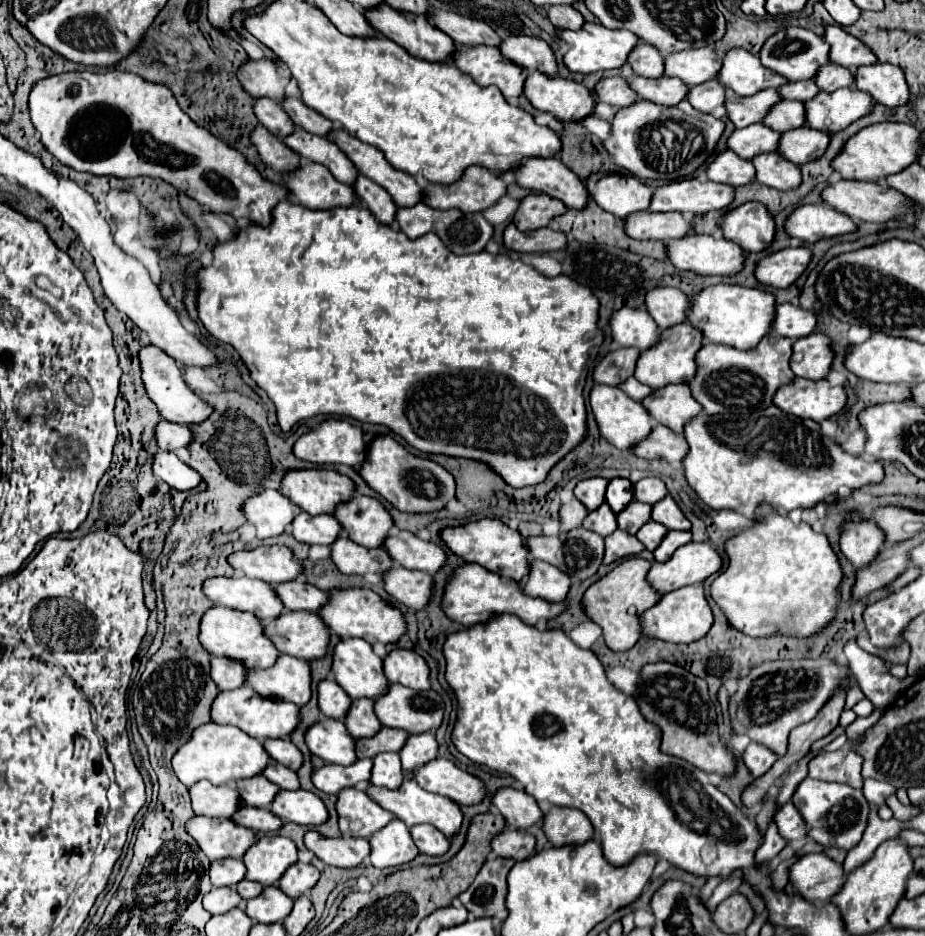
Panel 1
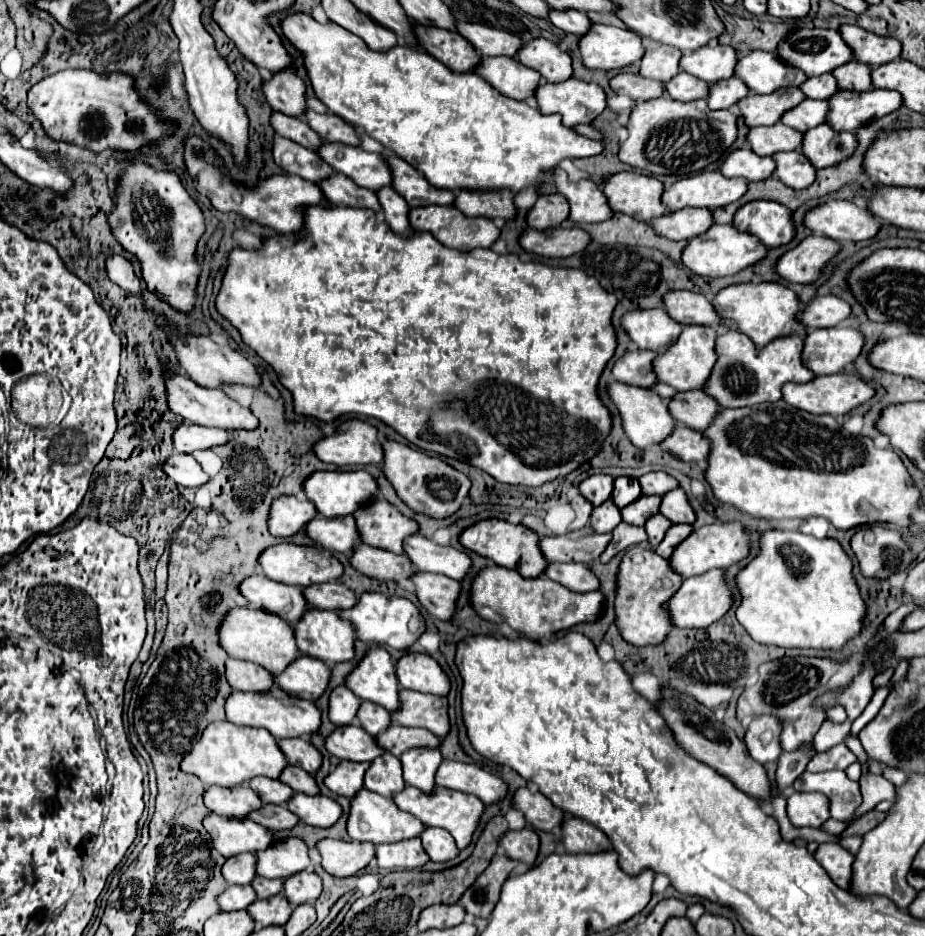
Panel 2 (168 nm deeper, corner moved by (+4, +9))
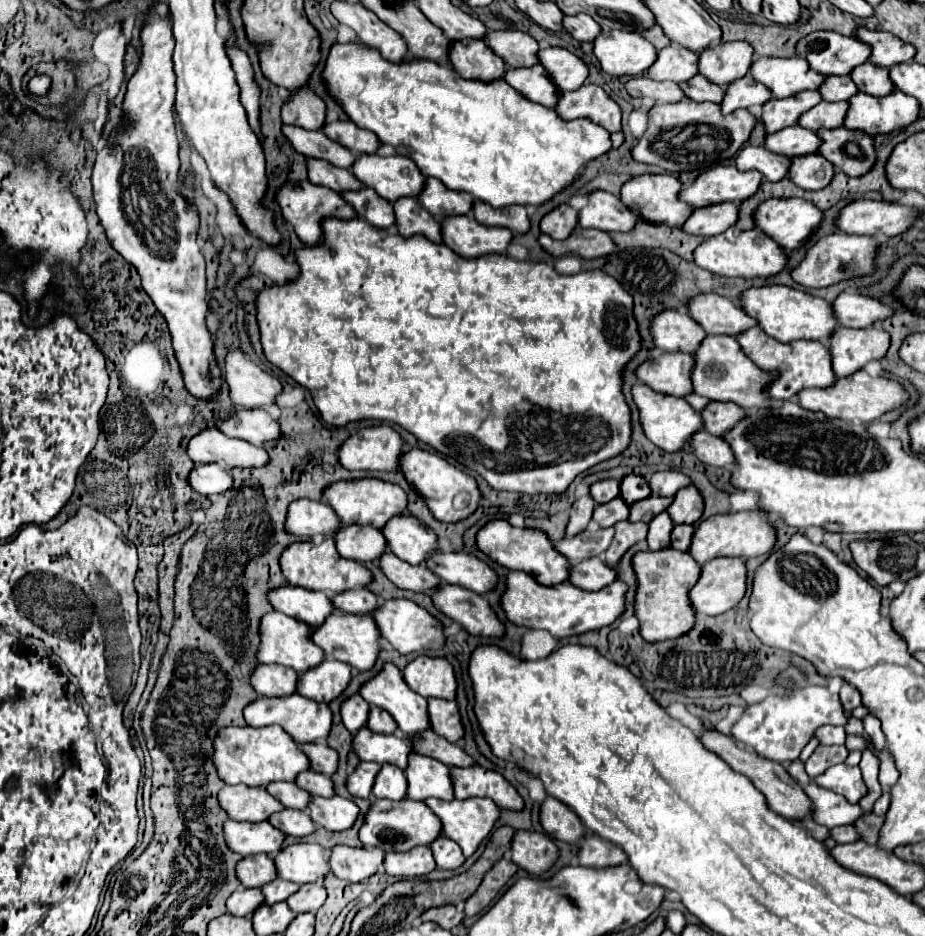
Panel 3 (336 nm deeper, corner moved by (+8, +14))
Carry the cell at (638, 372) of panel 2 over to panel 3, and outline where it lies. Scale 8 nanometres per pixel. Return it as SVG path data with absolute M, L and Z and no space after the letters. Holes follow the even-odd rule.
M668 352L656 360L644 362L636 374L642 382L646 382L652 390L672 394L672 396L688 396L694 392L692 386L692 370L694 356L682 352Z

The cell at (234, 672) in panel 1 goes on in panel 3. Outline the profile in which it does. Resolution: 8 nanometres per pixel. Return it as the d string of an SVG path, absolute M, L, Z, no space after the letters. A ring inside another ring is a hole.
M262 664L254 670L250 682L260 696L290 696L296 692L298 672L278 664Z

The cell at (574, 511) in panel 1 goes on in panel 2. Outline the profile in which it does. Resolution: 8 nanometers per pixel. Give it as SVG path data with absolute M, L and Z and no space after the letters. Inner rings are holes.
M576 495L576 497L570 501L570 505L572 505L576 517L574 517L574 521L570 523L568 529L570 529L570 531L576 531L576 529L582 529L584 525L588 525L588 519L590 519L590 513L592 513L594 505L592 505L590 501L586 501L582 495Z

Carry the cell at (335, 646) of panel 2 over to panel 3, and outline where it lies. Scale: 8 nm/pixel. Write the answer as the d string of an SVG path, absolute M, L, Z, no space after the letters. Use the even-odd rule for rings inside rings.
M334 614L320 628L314 628L312 640L326 652L326 656L346 662L362 672L374 668L376 658L382 650L378 626L374 624L374 618L370 614L358 614L358 616L356 614Z

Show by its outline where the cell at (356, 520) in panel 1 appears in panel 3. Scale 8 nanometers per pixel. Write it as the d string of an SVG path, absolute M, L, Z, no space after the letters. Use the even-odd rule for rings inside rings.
M410 514L396 516L382 532L386 536L388 550L408 564L422 564L428 556L440 552L436 532Z

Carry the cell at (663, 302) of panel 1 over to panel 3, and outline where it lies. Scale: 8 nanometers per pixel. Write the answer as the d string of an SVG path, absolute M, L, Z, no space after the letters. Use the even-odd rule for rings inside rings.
M698 294L692 298L690 314L708 334L740 336L748 328L758 326L758 320L748 316L740 304L718 294Z

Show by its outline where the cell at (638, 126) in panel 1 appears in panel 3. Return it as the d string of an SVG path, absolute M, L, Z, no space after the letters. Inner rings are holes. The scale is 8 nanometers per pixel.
M682 100L676 104L658 104L650 110L650 122L646 134L638 140L632 150L634 160L644 164L660 166L668 172L706 170L722 164L724 160L736 158L738 150L748 142L758 118L748 110L736 110L728 116L722 114L714 102Z

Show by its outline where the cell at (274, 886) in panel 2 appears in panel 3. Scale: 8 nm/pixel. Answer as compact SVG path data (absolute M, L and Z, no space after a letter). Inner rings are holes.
M274 880L272 884L266 884L266 888L262 888L266 904L276 904L276 902L284 902L286 898L290 898L294 892L298 890L298 884L292 882L284 882L284 880Z

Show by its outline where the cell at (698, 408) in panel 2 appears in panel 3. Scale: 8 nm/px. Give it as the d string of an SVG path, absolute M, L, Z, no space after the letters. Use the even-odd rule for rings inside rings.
M712 402L702 412L704 428L714 436L722 436L724 432L730 432L730 428L734 428L734 424L738 424L742 416L748 416L748 412L732 402Z

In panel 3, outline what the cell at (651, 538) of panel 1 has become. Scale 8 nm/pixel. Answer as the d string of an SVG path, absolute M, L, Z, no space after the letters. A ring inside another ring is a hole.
M662 512L648 526L650 526L650 530L648 530L648 538L646 540L648 540L650 550L670 548L670 532L674 528L672 518L666 512Z

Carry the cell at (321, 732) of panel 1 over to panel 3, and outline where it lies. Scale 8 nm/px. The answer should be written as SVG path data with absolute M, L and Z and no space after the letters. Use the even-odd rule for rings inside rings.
M362 728L354 734L354 752L360 760L394 764L406 770L406 760L412 752L412 742L400 734L376 734L370 728Z

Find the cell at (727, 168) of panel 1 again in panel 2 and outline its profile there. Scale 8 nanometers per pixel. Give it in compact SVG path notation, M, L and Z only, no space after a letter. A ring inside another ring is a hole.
M736 149L728 153L720 165L720 173L726 177L744 177L748 181L762 181L772 177L774 171L772 157L760 157L752 149Z

